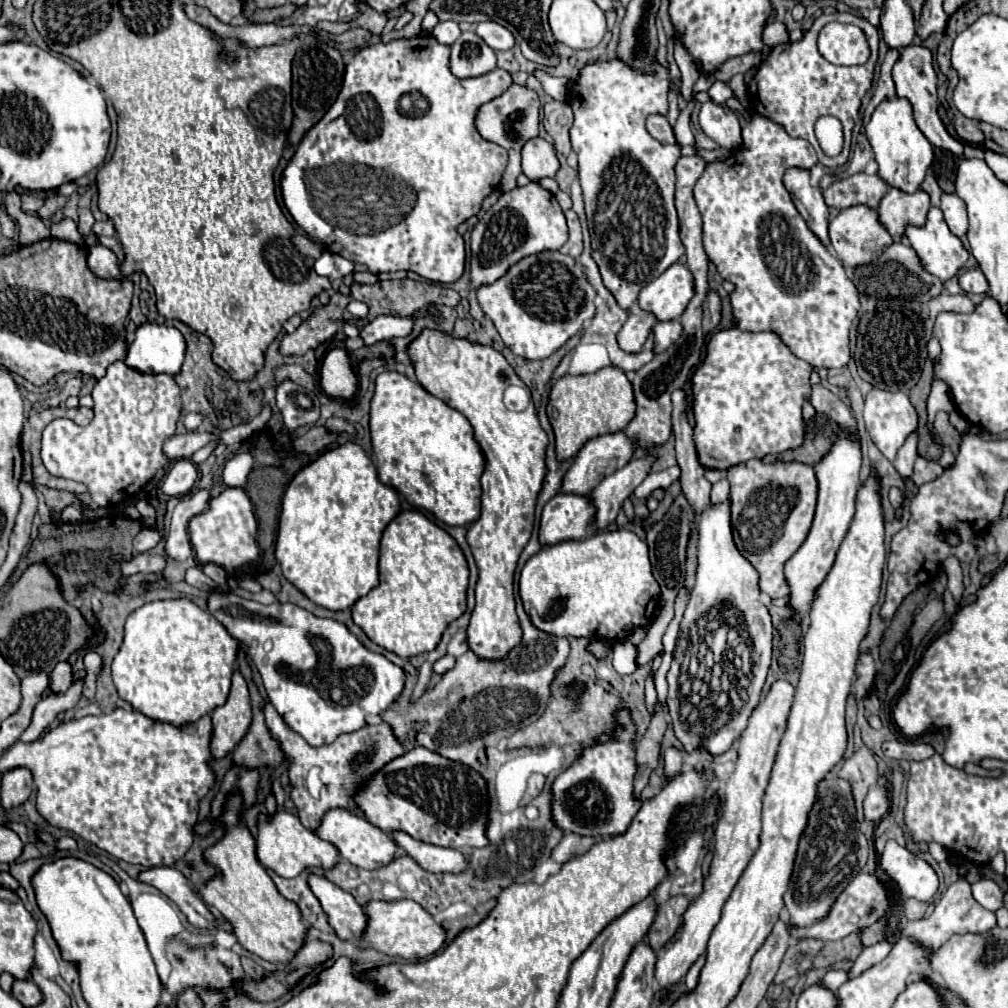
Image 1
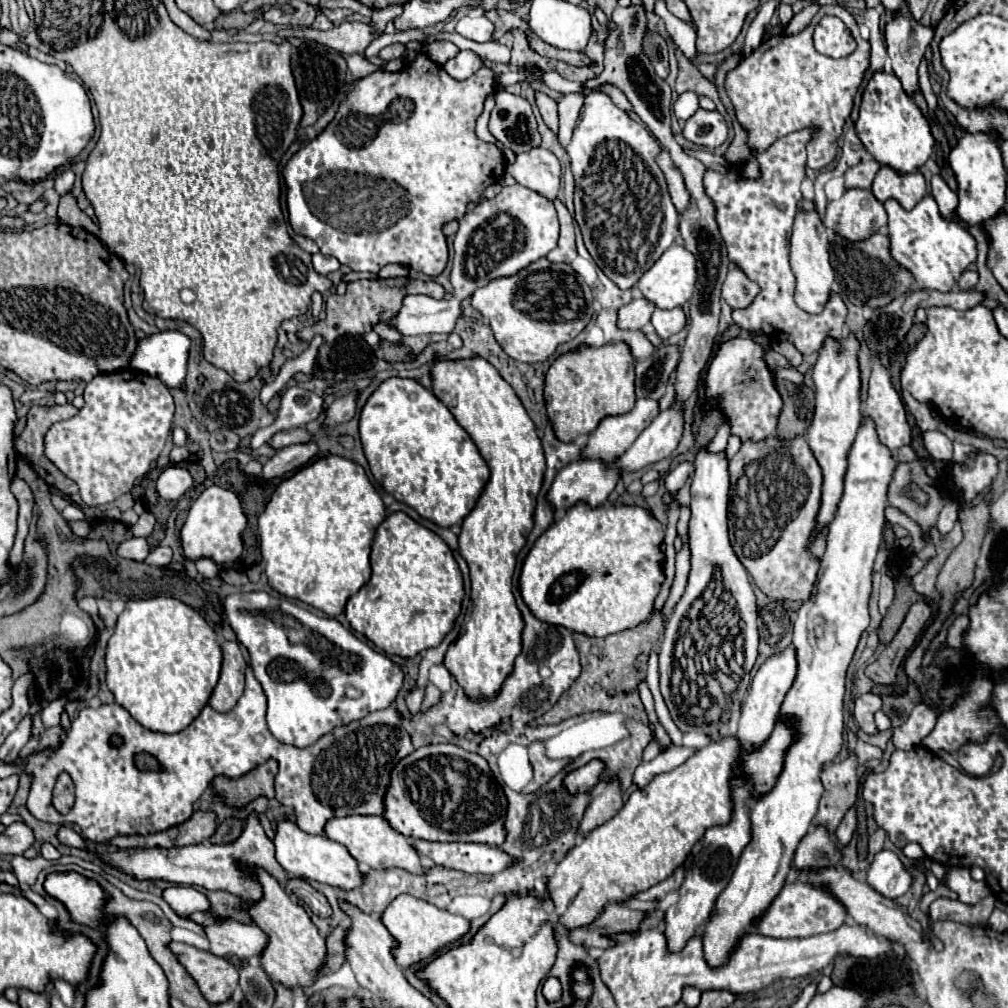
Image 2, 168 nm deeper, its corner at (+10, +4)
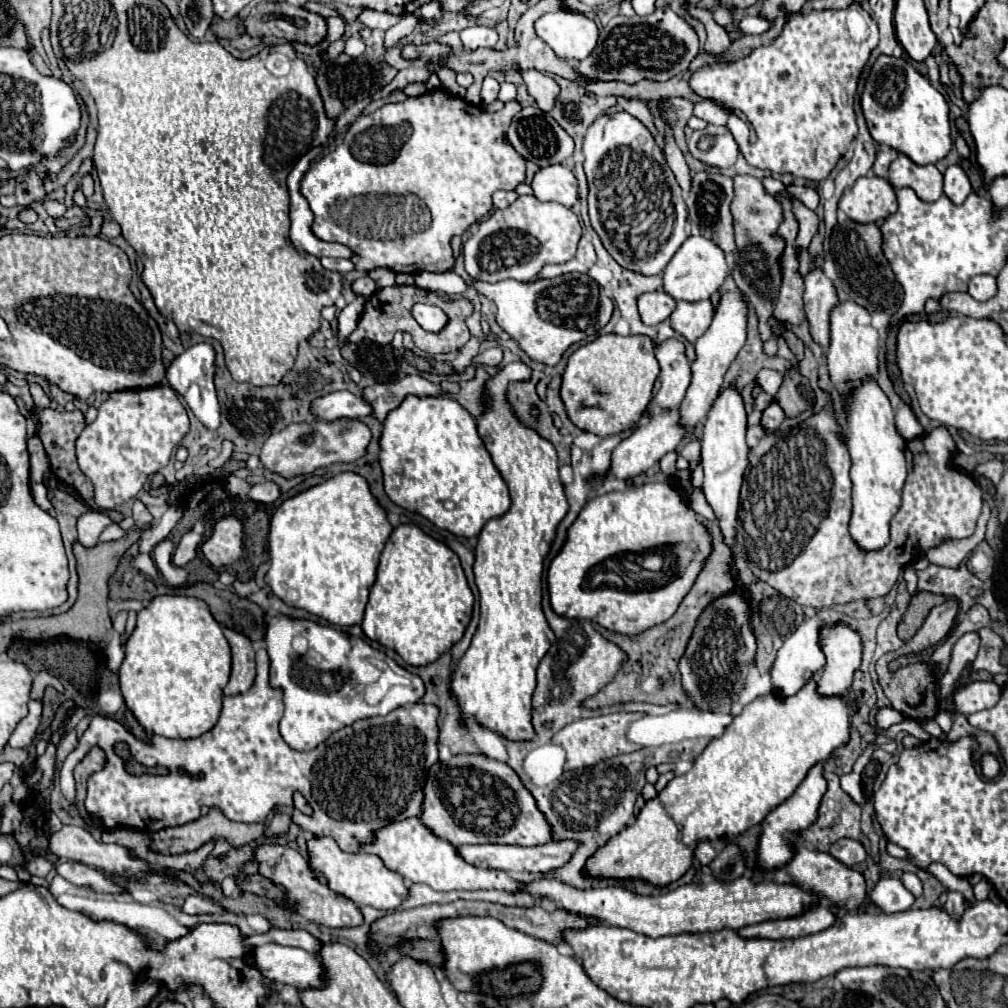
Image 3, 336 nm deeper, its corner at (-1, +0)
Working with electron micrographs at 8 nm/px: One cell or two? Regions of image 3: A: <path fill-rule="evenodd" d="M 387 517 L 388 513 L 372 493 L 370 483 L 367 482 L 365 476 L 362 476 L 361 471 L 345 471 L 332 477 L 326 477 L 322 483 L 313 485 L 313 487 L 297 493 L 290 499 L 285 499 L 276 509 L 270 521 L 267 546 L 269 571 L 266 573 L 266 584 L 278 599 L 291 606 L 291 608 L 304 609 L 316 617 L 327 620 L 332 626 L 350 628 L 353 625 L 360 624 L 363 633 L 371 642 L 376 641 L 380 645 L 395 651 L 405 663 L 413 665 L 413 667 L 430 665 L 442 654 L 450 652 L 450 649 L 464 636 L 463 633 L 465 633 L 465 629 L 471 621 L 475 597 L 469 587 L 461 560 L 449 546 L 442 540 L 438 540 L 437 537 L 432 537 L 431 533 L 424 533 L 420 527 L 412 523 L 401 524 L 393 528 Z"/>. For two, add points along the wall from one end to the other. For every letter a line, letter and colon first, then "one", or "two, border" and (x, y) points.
A: two, border (393, 528), (384, 542), (379, 555), (376, 575), (370, 586), (360, 623)

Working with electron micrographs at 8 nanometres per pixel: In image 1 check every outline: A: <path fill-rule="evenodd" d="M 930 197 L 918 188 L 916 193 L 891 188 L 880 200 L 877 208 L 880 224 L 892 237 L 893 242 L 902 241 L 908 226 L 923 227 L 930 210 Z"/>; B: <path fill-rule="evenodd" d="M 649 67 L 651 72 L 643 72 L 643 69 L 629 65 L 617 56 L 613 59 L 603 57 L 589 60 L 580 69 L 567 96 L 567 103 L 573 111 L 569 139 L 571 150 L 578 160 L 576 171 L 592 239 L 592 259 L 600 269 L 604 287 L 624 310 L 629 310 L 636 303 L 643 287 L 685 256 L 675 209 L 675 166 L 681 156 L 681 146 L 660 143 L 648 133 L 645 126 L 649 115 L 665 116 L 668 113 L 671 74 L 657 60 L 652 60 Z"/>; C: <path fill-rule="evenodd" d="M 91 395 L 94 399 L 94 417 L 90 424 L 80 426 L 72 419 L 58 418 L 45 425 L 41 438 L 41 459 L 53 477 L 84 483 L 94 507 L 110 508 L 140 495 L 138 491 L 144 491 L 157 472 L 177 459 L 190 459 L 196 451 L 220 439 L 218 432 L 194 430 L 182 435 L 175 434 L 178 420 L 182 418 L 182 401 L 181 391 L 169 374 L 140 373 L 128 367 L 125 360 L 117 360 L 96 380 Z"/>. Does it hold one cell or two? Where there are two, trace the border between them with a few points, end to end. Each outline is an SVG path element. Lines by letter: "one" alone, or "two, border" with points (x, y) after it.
A: one
B: one
C: two, border (174, 434), (162, 444), (162, 452), (169, 463)

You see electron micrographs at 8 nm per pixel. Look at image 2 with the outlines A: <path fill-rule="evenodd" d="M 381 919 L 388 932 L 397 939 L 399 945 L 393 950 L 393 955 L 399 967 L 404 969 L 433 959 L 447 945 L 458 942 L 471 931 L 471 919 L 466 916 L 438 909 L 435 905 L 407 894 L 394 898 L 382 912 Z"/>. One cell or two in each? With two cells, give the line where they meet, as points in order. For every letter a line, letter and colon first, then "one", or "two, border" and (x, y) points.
A: one

